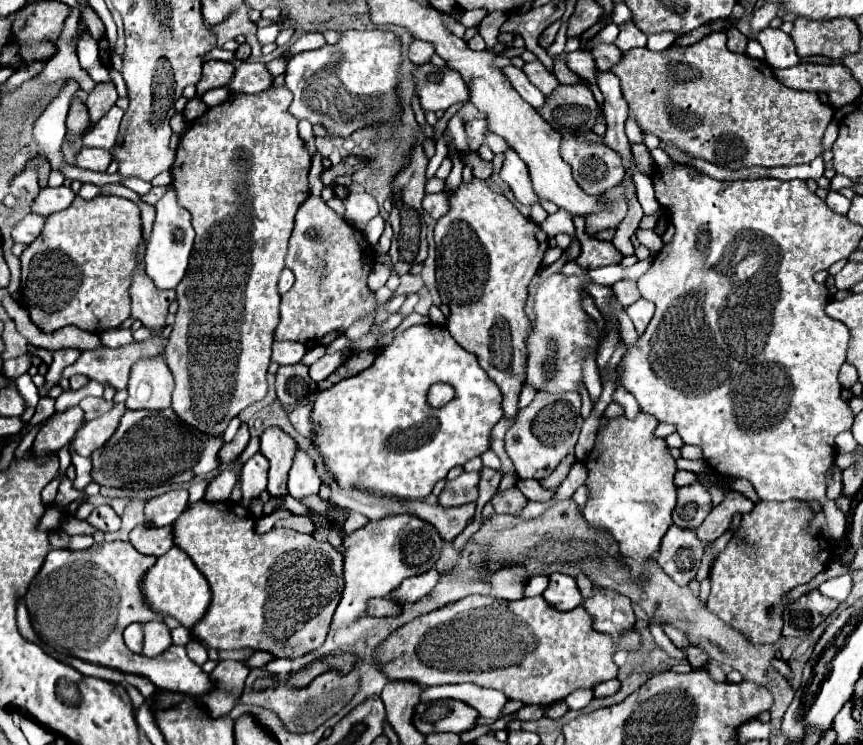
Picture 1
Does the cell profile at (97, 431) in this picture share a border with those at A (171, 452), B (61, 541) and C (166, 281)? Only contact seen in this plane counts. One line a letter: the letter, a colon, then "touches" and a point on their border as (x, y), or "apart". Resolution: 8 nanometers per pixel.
A: touches (112, 435)
B: apart
C: apart

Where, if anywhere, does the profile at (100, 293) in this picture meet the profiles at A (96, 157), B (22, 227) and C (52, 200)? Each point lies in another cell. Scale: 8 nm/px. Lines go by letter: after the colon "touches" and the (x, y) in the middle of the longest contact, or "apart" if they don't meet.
A: apart
B: touches (39, 232)
C: touches (61, 209)

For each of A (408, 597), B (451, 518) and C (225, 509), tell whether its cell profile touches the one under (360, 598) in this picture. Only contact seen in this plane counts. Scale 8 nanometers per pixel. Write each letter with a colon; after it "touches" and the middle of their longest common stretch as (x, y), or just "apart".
A: touches (410, 577)
B: touches (428, 522)
C: touches (342, 589)

